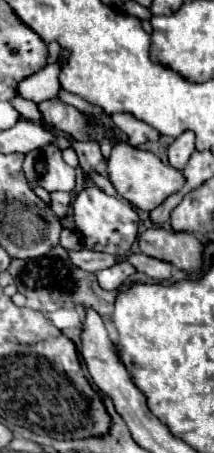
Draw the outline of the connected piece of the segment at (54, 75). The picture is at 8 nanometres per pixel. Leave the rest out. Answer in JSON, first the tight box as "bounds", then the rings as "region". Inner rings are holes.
{"bounds":[18,50,70,104],"region":[[[60,50],[60,56],[54,64],[48,64],[44,70],[40,70],[38,74],[32,74],[30,78],[22,80],[18,84],[18,94],[40,104],[44,100],[54,100],[60,94],[60,70],[62,64],[68,60],[70,52],[68,50]]]}

